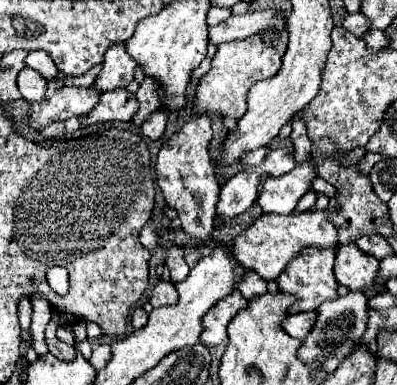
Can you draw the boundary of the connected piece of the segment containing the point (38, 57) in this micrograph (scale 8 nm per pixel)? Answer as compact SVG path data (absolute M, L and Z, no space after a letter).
M35 50L35 52L29 52L27 56L27 66L31 66L33 70L37 70L39 74L43 74L47 80L55 78L59 74L59 70L55 68L55 62L51 60L51 56L47 56L47 52L43 50Z

